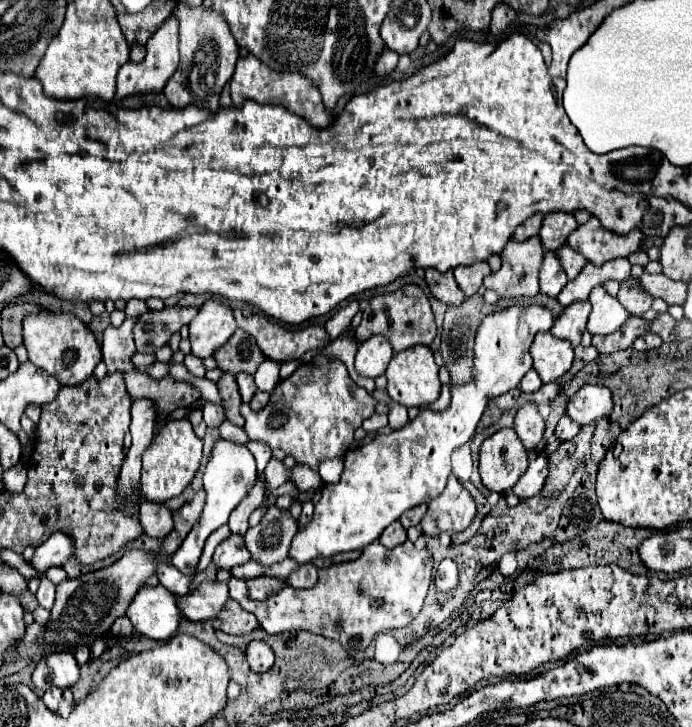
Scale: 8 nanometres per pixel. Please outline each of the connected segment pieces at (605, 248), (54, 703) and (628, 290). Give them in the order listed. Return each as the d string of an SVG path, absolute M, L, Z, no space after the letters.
M591 217L587 223L579 225L567 239L567 245L581 253L589 263L603 265L605 261L627 257L639 249L639 241L643 239L641 231L631 231L629 235L615 235L607 231L599 219Z
M51 687L51 691L45 691L45 693L43 693L43 701L45 701L45 705L47 705L51 711L57 711L61 699L63 699L63 697L61 697L61 691L59 691L57 687Z
M627 277L623 283L621 283L621 289L619 289L619 295L617 299L629 309L631 315L639 317L641 313L645 313L651 303L653 303L653 297L645 291L639 291L639 287L631 287L631 277Z

